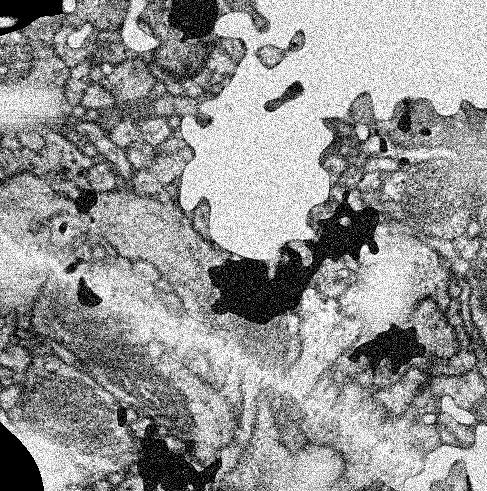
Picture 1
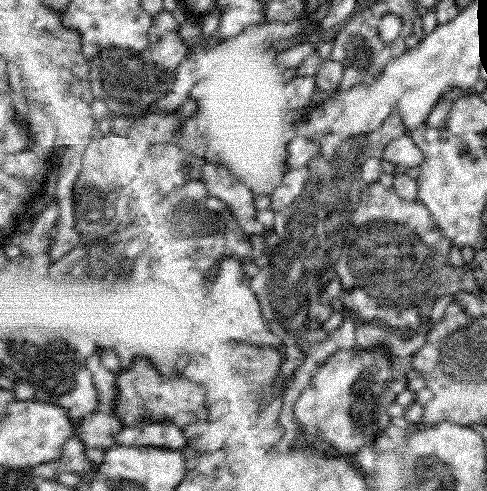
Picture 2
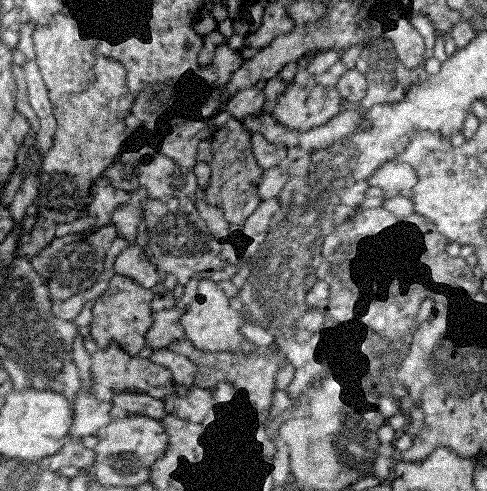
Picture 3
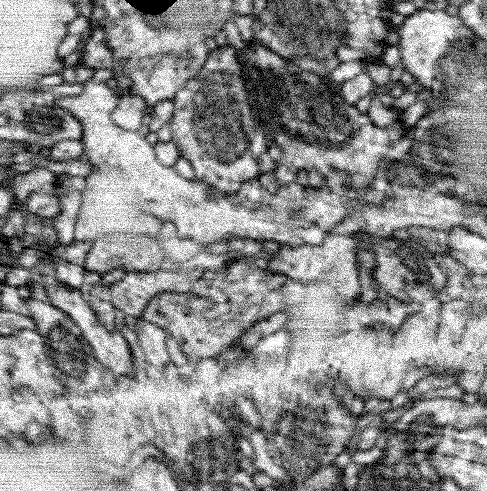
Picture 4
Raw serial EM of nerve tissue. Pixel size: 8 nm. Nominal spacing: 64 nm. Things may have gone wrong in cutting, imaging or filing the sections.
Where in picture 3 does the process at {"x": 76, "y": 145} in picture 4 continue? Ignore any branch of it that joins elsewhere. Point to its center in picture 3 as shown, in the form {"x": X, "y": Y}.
{"x": 352, "y": 86}

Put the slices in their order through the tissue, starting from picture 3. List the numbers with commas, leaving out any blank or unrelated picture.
3, 2, 1, 4

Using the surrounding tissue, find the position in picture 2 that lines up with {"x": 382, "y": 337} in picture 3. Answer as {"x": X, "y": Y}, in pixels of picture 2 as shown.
{"x": 392, "y": 336}

